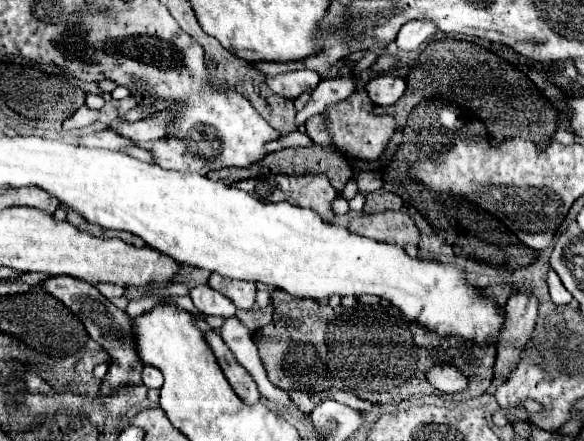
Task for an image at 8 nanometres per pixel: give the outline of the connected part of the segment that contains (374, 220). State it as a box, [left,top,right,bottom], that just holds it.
[350,211,418,245]

